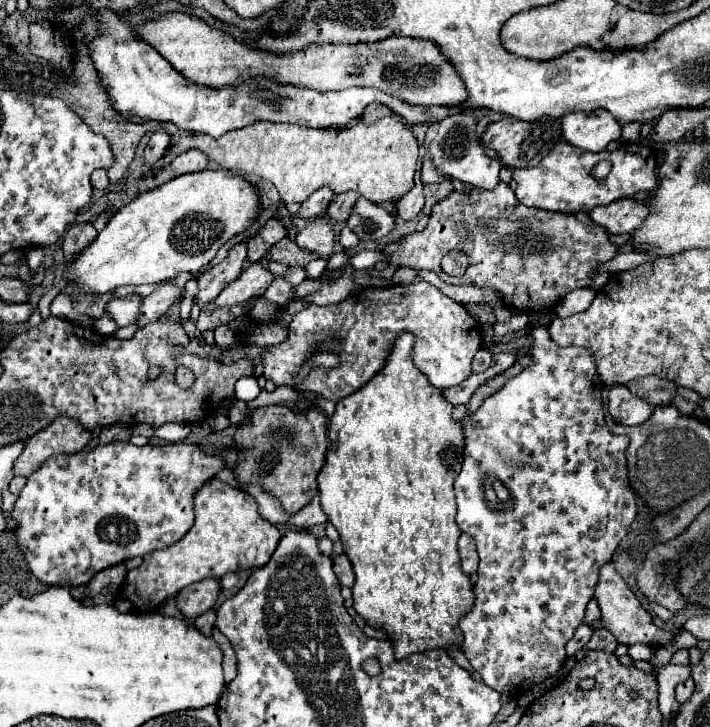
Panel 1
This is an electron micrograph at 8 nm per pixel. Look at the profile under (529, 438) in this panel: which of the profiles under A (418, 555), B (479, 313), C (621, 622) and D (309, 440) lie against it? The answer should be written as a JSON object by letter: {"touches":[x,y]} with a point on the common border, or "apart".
{"A":{"touches":[456,477]},"B":"apart","C":{"touches":[598,577]},"D":"apart"}

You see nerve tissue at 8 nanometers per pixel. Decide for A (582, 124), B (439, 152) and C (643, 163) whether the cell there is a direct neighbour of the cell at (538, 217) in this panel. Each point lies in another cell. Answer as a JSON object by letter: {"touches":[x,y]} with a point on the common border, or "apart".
{"A":"apart","B":{"touches":[486,189]},"C":{"touches":[546,209]}}

